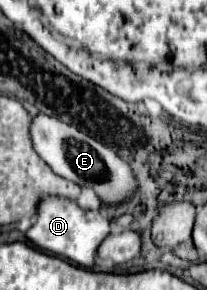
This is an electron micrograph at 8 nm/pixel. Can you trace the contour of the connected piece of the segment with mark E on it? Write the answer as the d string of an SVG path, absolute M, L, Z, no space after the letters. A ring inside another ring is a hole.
M39 113L33 117L29 133L31 133L33 149L41 155L41 159L55 173L59 173L61 177L65 177L77 185L91 187L99 195L101 201L115 205L115 203L129 199L129 195L133 195L137 183L133 179L129 165L125 161L121 161L121 157L117 157L111 149L101 145L97 139L77 131L77 127L63 123L57 117L49 117L49 115Z

